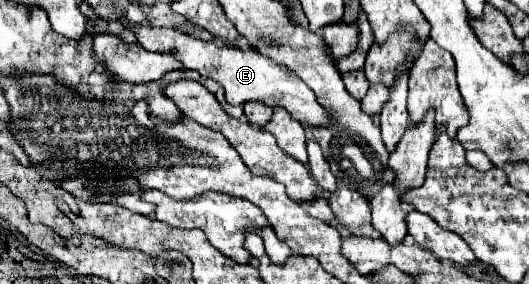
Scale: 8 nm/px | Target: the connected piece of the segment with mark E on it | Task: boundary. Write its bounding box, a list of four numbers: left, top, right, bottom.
[131,25,329,127]

